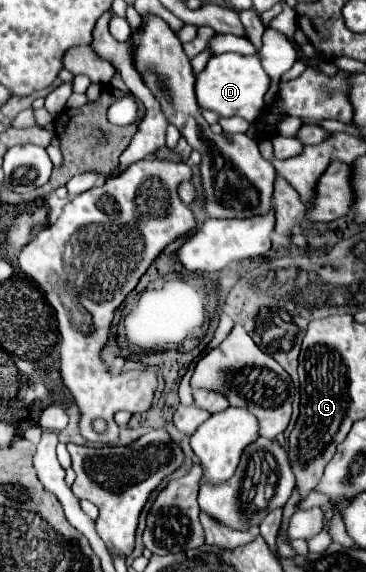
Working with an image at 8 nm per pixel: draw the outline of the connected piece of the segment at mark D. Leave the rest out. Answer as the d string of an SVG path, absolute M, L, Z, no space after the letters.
M218 54L212 56L202 72L196 74L196 100L200 108L212 110L224 118L240 116L248 122L256 122L256 118L264 112L264 94L270 86L270 76L264 72L260 58L240 56L240 54Z

